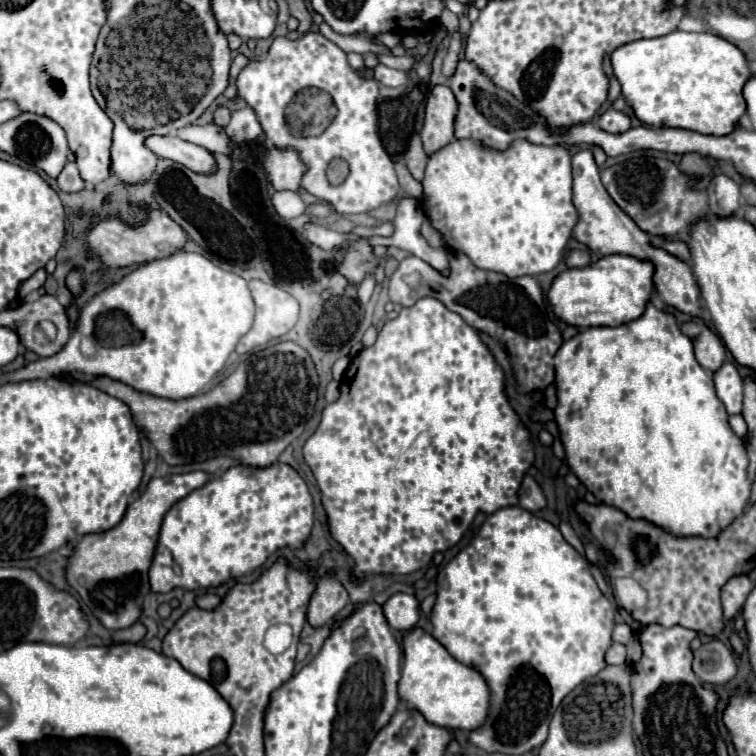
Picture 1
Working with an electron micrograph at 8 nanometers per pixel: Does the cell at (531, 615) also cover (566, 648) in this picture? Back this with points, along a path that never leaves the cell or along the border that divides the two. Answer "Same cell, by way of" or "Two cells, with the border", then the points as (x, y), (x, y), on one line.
Same cell, by way of (546, 643)

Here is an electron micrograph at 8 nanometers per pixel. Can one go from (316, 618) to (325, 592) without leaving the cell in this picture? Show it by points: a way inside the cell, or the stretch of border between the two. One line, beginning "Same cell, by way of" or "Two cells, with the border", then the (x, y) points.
Same cell, by way of (314, 604)

